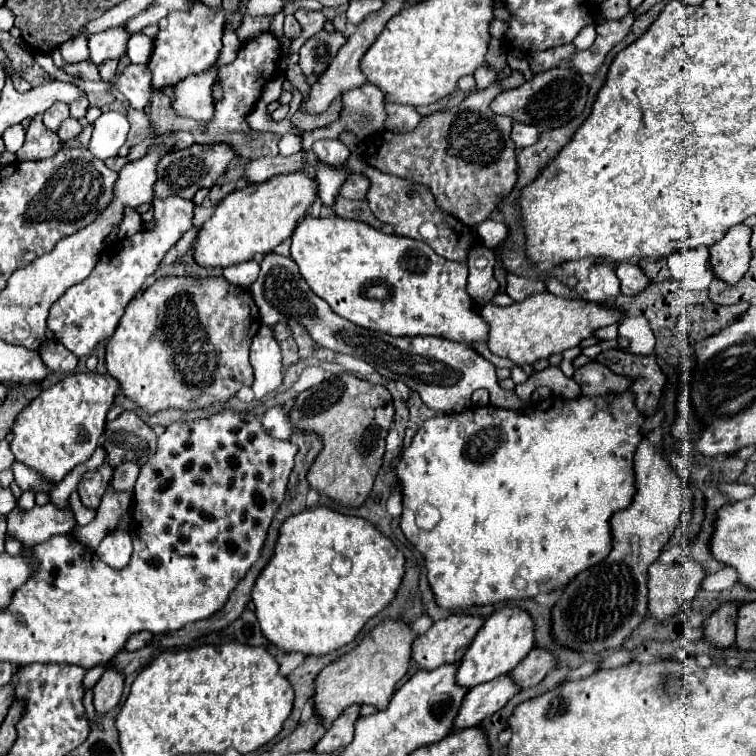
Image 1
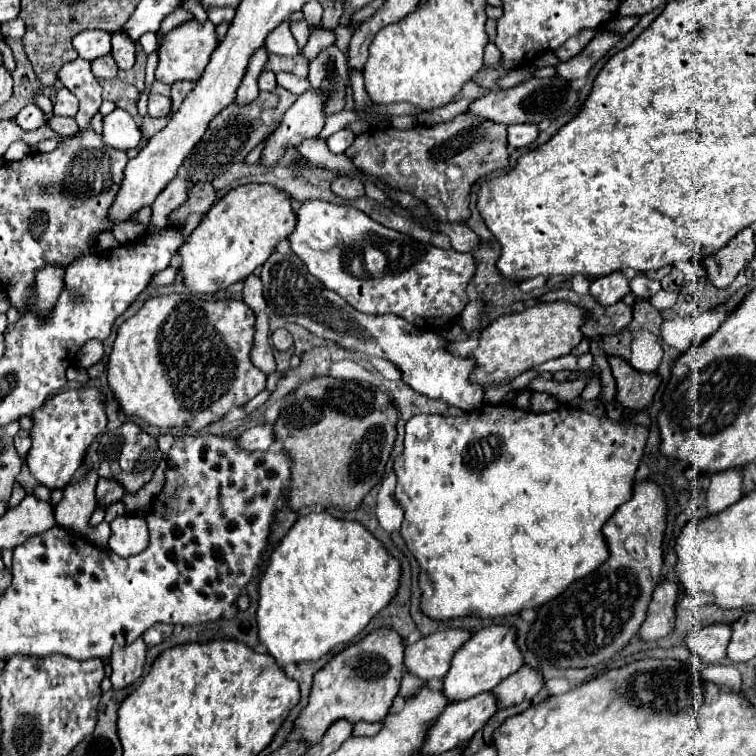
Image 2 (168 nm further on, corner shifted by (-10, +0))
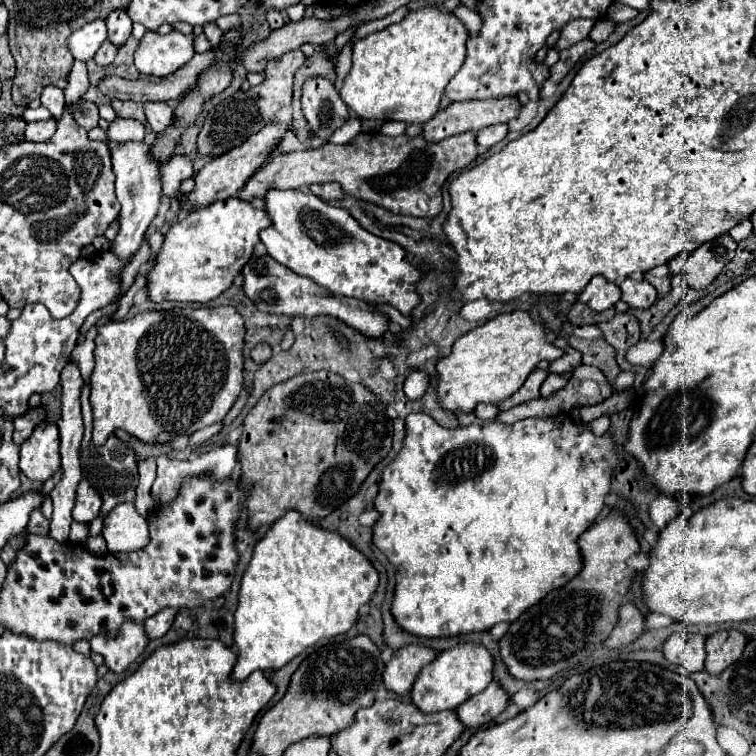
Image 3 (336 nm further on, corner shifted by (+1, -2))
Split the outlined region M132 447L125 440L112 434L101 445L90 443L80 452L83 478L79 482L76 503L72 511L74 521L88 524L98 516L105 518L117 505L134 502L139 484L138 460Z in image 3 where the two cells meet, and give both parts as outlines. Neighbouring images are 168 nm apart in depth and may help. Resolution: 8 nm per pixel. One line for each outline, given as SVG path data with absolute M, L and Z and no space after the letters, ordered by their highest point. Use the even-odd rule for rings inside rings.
M112 434L107 442L101 445L90 443L80 452L80 466L82 467L83 478L91 482L91 486L102 497L100 517L105 518L117 505L134 502L136 488L139 484L138 460L132 447L129 447L125 440Z
M82 478L77 487L76 503L72 511L74 521L88 524L100 516L103 501L95 487L86 478Z

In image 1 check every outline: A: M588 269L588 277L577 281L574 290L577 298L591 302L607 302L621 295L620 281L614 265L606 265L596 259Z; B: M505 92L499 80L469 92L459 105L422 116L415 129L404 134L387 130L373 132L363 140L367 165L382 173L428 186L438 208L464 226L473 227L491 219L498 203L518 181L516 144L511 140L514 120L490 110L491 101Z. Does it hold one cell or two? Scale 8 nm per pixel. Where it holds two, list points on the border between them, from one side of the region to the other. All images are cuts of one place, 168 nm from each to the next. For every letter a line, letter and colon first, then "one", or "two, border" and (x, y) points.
A: one
B: one

